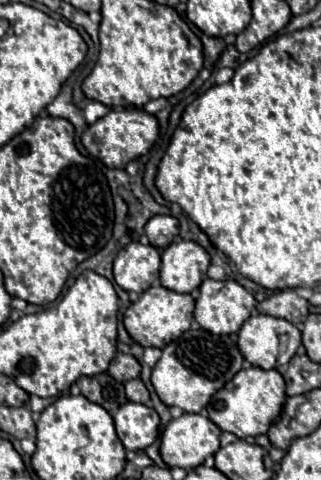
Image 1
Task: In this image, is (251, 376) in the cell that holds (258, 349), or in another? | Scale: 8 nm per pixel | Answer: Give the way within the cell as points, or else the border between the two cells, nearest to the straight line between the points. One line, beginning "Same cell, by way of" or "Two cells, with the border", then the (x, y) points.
Two cells, with the border (246, 364), (258, 366), (259, 368), (264, 368), (265, 370), (278, 369), (281, 372), (283, 372)

